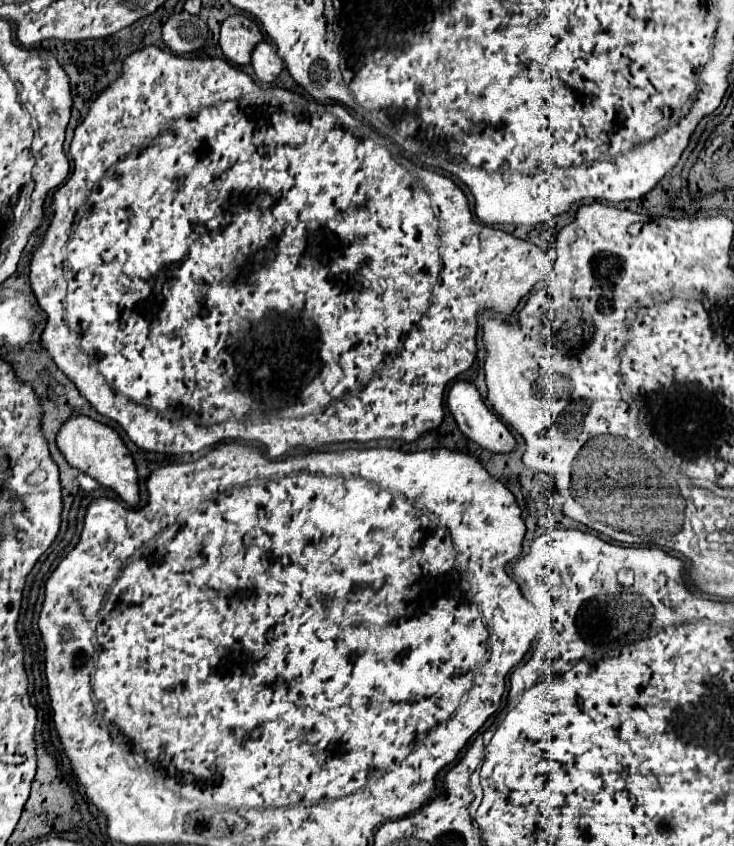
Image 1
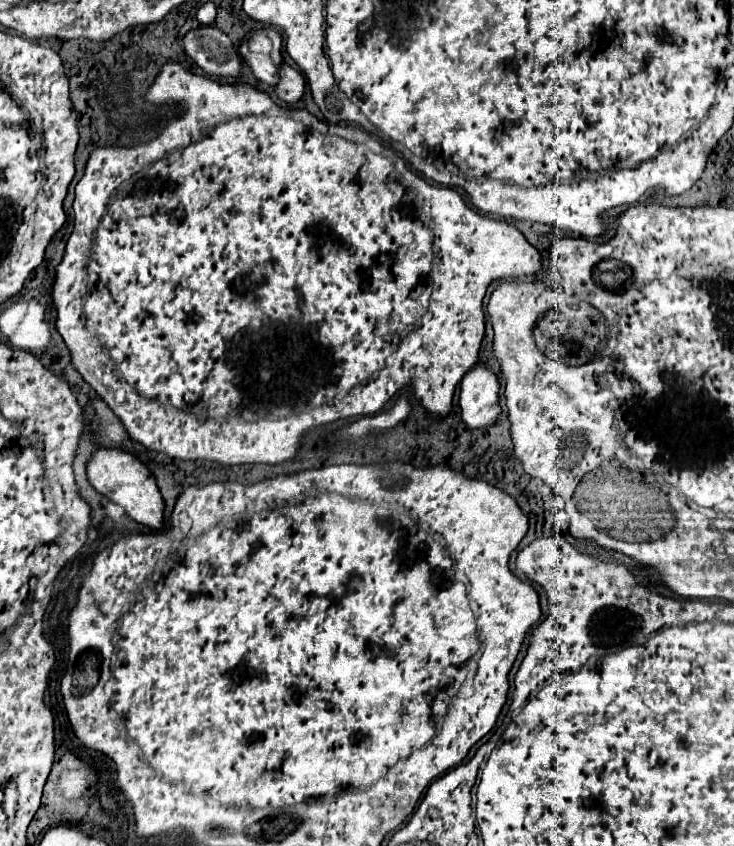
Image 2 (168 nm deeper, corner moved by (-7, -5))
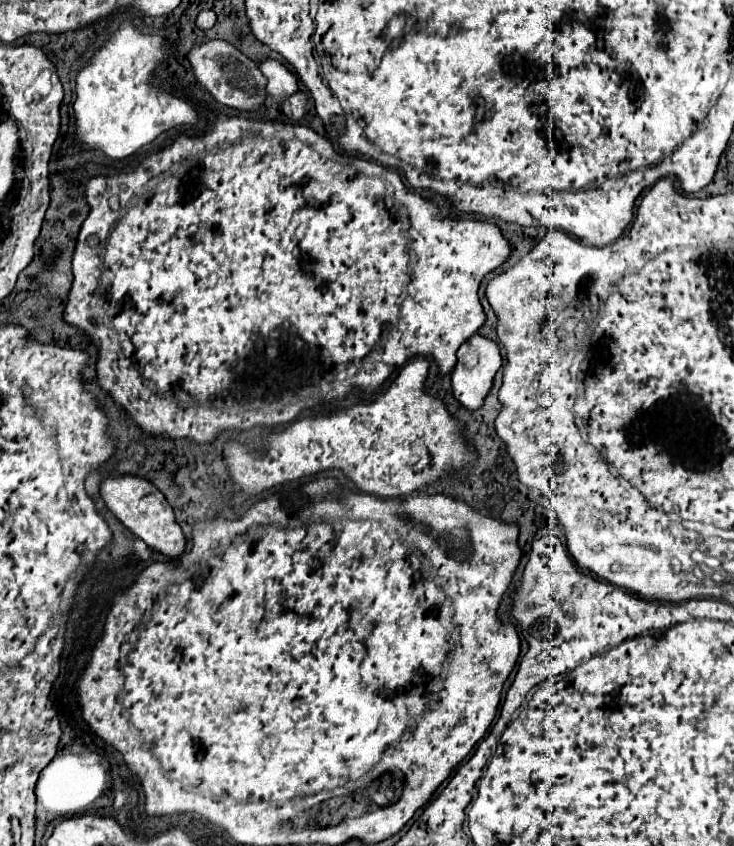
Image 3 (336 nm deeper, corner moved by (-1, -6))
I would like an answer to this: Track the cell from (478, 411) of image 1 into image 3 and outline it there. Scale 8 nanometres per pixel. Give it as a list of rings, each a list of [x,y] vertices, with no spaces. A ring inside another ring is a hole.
[[[473,335],[467,339],[467,343],[463,343],[457,351],[457,365],[451,373],[451,381],[453,381],[453,395],[455,399],[459,399],[461,405],[465,405],[467,409],[475,411],[479,409],[479,405],[483,405],[485,395],[489,393],[491,385],[493,385],[493,377],[499,371],[499,367],[503,365],[501,359],[501,351],[497,347],[495,341],[483,337],[483,335]]]

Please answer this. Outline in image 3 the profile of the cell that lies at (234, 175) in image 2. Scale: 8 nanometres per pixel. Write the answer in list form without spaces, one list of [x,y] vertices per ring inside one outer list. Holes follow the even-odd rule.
[[[219,117],[219,121],[215,123],[213,131],[207,133],[205,137],[199,137],[199,139],[189,139],[189,137],[179,137],[175,139],[175,143],[171,147],[167,147],[165,151],[161,153],[155,153],[151,157],[147,157],[133,173],[127,173],[127,175],[117,175],[117,177],[93,177],[89,183],[87,183],[87,203],[91,207],[91,213],[89,217],[85,219],[83,227],[81,227],[81,233],[79,233],[79,241],[77,241],[77,249],[75,249],[75,255],[73,255],[73,287],[71,287],[71,293],[69,293],[69,303],[65,305],[65,321],[87,331],[91,335],[91,339],[97,343],[99,347],[99,363],[97,363],[97,377],[99,377],[99,385],[119,403],[123,405],[129,415],[141,425],[143,431],[151,433],[151,435],[165,435],[165,437],[171,437],[171,439],[183,439],[183,437],[191,437],[195,439],[197,443],[209,443],[217,437],[219,431],[223,429],[239,429],[239,431],[247,431],[251,427],[260,428],[273,428],[278,425],[289,423],[293,419],[299,417],[299,413],[291,413],[287,409],[291,409],[291,405],[303,405],[303,407],[311,407],[311,405],[321,405],[321,403],[327,403],[327,401],[339,401],[343,397],[347,397],[349,393],[353,391],[365,391],[365,393],[371,393],[375,389],[381,387],[383,381],[387,381],[387,377],[391,377],[391,373],[395,373],[397,369],[401,369],[405,363],[409,363],[411,359],[415,359],[417,355],[419,357],[431,357],[437,361],[439,365],[439,371],[441,375],[445,373],[451,373],[455,363],[457,363],[457,349],[461,347],[461,343],[465,343],[473,333],[477,333],[477,329],[483,325],[485,321],[485,313],[483,313],[483,307],[479,303],[479,297],[477,297],[477,289],[479,289],[479,283],[481,279],[491,273],[493,269],[497,269],[507,257],[509,257],[509,243],[507,239],[501,235],[501,231],[493,225],[493,223],[483,223],[483,221],[475,221],[475,219],[469,219],[469,217],[461,217],[461,219],[455,219],[449,211],[445,209],[439,209],[435,207],[431,201],[415,195],[415,193],[409,193],[407,186],[402,181],[400,175],[393,169],[388,169],[379,165],[375,162],[364,160],[363,157],[349,157],[349,155],[337,152],[337,149],[333,146],[329,138],[325,136],[317,135],[313,129],[309,127],[303,127],[303,125],[283,125],[283,123],[271,123],[271,121],[251,121],[251,119],[239,119],[239,117]],[[223,133],[249,133],[245,135],[239,143],[233,143],[233,145],[225,145],[223,143]],[[171,167],[173,171],[169,171],[169,175],[165,177],[165,169]],[[353,171],[353,173],[351,173]],[[155,179],[155,189],[151,193],[151,197],[147,195],[139,195],[137,197],[137,191],[133,187],[141,187],[143,183],[149,183]],[[111,197],[117,197],[119,203],[121,203],[121,211],[113,211],[111,205],[109,205],[109,199]],[[129,197],[129,199],[127,199]],[[405,227],[407,227],[407,233],[405,233]],[[411,237],[411,241],[409,241]],[[411,255],[415,255],[415,263],[411,261]]]

